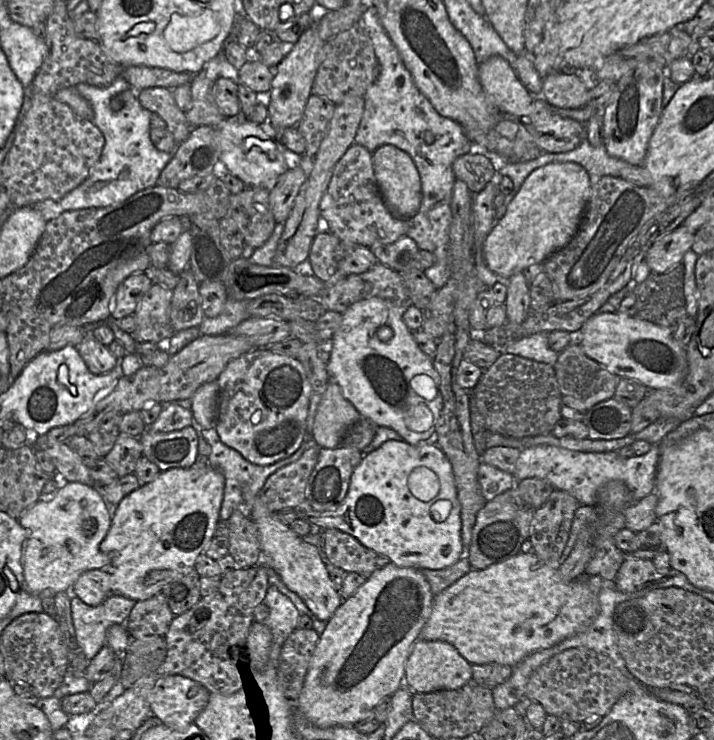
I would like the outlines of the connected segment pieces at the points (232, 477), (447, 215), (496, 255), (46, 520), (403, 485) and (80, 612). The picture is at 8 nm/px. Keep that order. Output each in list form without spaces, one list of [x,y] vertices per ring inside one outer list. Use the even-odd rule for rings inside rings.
[[[213,427],[210,429],[204,429],[203,436],[212,448],[212,453],[209,456],[209,465],[211,467],[219,470],[225,477],[224,496],[223,496],[220,513],[219,513],[220,520],[228,520],[229,517],[231,516],[231,514],[236,509],[239,509],[243,513],[244,516],[250,517],[251,504],[252,504],[255,496],[258,495],[259,491],[264,486],[268,477],[271,474],[273,474],[275,471],[277,471],[278,469],[297,461],[308,448],[317,444],[315,442],[315,440],[313,439],[312,433],[307,432],[307,427],[306,427],[306,435],[305,435],[304,441],[303,441],[302,445],[300,446],[300,448],[294,454],[292,454],[290,457],[280,460],[274,464],[267,465],[267,466],[260,466],[260,465],[251,463],[250,461],[245,459],[237,450],[224,444],[221,441],[216,428]]]
[[[369,5],[365,8],[361,22],[373,43],[375,55],[379,63],[379,75],[368,87],[364,95],[365,108],[354,143],[365,147],[371,153],[382,145],[393,145],[406,152],[413,160],[420,176],[422,198],[417,214],[407,219],[408,231],[406,236],[412,238],[420,250],[427,250],[434,255],[435,263],[425,269],[424,274],[439,290],[451,277],[447,250],[452,220],[451,200],[453,185],[456,180],[452,165],[458,157],[469,154],[474,145],[466,136],[461,125],[452,119],[440,115],[429,99],[416,87],[412,75],[405,67],[399,51],[383,28],[374,5]]]
[[[575,162],[552,163],[534,170],[484,241],[483,258],[488,268],[502,280],[507,281],[529,265],[543,263],[551,254],[565,247],[579,230],[591,191],[588,172]]]
[[[64,478],[57,483],[57,491],[51,500],[36,501],[19,515],[18,521],[26,531],[27,540],[22,589],[30,594],[45,589],[72,594],[72,587],[83,572],[101,569],[111,562],[110,557],[99,550],[111,517],[103,497],[92,486]]]
[[[387,440],[365,455],[354,469],[348,492],[338,508],[322,512],[294,509],[299,519],[311,524],[311,534],[325,533],[327,528],[336,528],[352,535],[365,547],[387,556],[399,567],[444,569],[457,563],[463,556],[461,505],[452,466],[433,441],[412,445],[403,440]],[[420,466],[431,469],[440,482],[439,493],[426,502],[414,497],[408,487],[410,472]],[[441,499],[451,502],[451,511],[445,521],[437,522],[430,513],[430,507]]]
[[[110,594],[100,605],[90,606],[77,596],[71,596],[76,642],[88,660],[106,645],[106,632],[111,625],[125,625],[135,603],[136,601],[121,594]]]

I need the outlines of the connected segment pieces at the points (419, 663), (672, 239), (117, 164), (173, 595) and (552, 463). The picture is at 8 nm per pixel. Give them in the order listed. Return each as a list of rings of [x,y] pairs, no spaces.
[[[418,639],[414,644],[405,665],[405,680],[414,693],[429,693],[441,690],[455,690],[472,679],[472,665],[445,641]]]
[[[681,225],[657,239],[649,248],[644,259],[651,272],[665,273],[676,264],[681,263],[685,253],[691,250],[694,233]]]
[[[122,76],[104,87],[80,83],[75,88],[90,103],[94,113],[92,121],[102,132],[105,144],[99,160],[79,186],[60,200],[46,199],[32,205],[47,222],[66,211],[112,206],[141,190],[157,185],[161,171],[172,157],[172,153],[159,151],[151,142],[149,136],[151,112],[141,106],[137,97],[123,103],[118,111],[111,109],[111,99],[131,88]]]
[[[193,569],[189,573],[175,578],[162,588],[161,593],[166,597],[174,616],[186,612],[202,598],[199,579],[200,575]]]
[[[539,445],[523,449],[516,461],[513,477],[517,481],[537,477],[550,483],[554,489],[564,490],[575,497],[580,505],[596,506],[598,490],[611,480],[623,481],[631,491],[632,504],[655,490],[660,449],[652,445],[644,455],[624,458],[616,451],[581,452],[565,448]]]

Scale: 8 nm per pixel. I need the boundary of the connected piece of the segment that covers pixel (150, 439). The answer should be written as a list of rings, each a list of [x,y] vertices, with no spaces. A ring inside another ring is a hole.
[[[192,426],[168,433],[145,431],[139,437],[143,455],[155,463],[160,471],[188,468],[198,456],[198,436]]]

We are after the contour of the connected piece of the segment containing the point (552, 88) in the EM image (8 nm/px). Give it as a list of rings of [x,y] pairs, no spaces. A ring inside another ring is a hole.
[[[576,71],[552,72],[542,82],[542,97],[552,107],[578,109],[589,100],[586,82]]]

